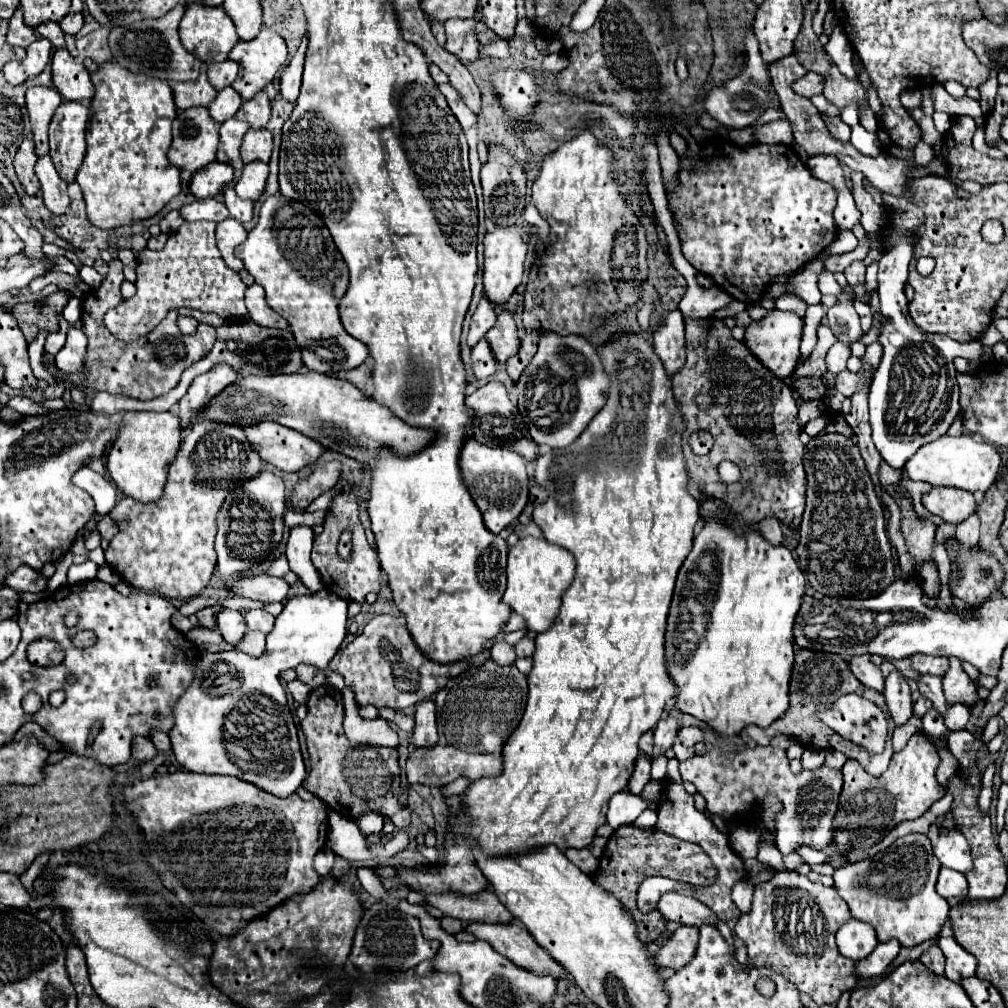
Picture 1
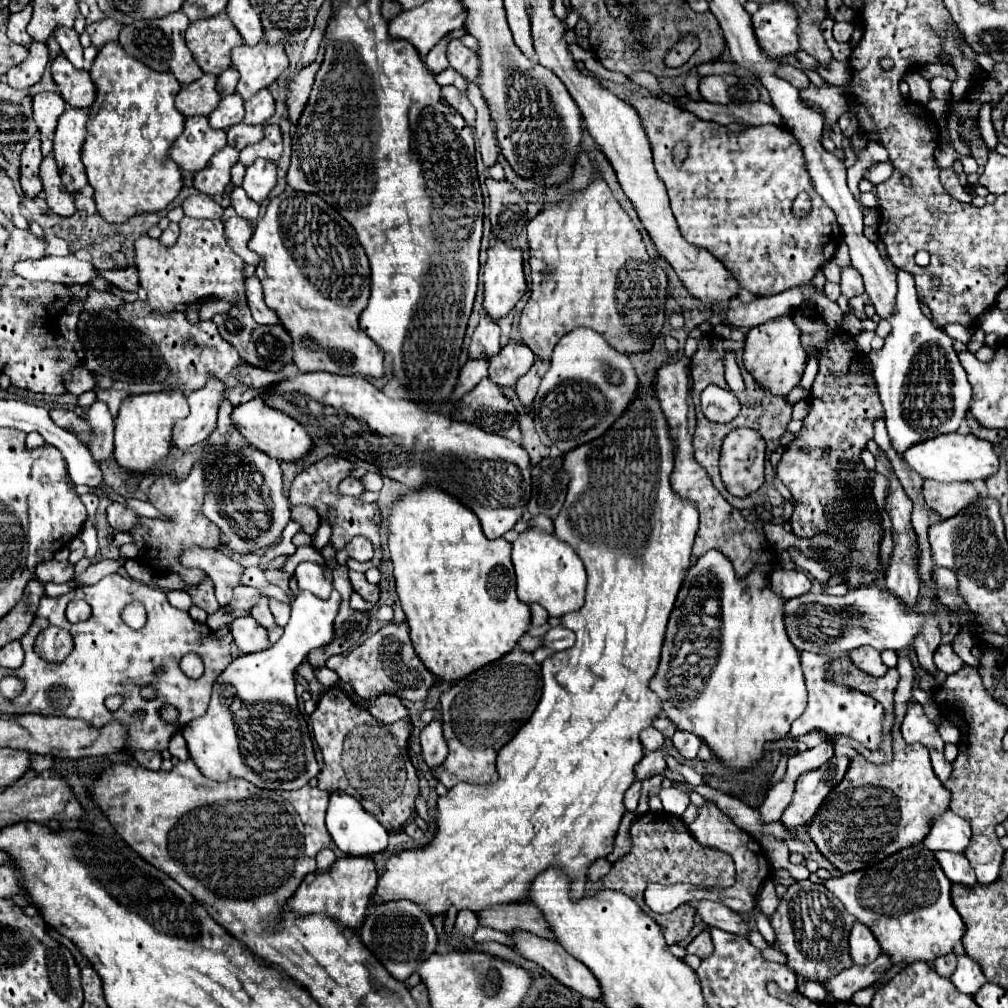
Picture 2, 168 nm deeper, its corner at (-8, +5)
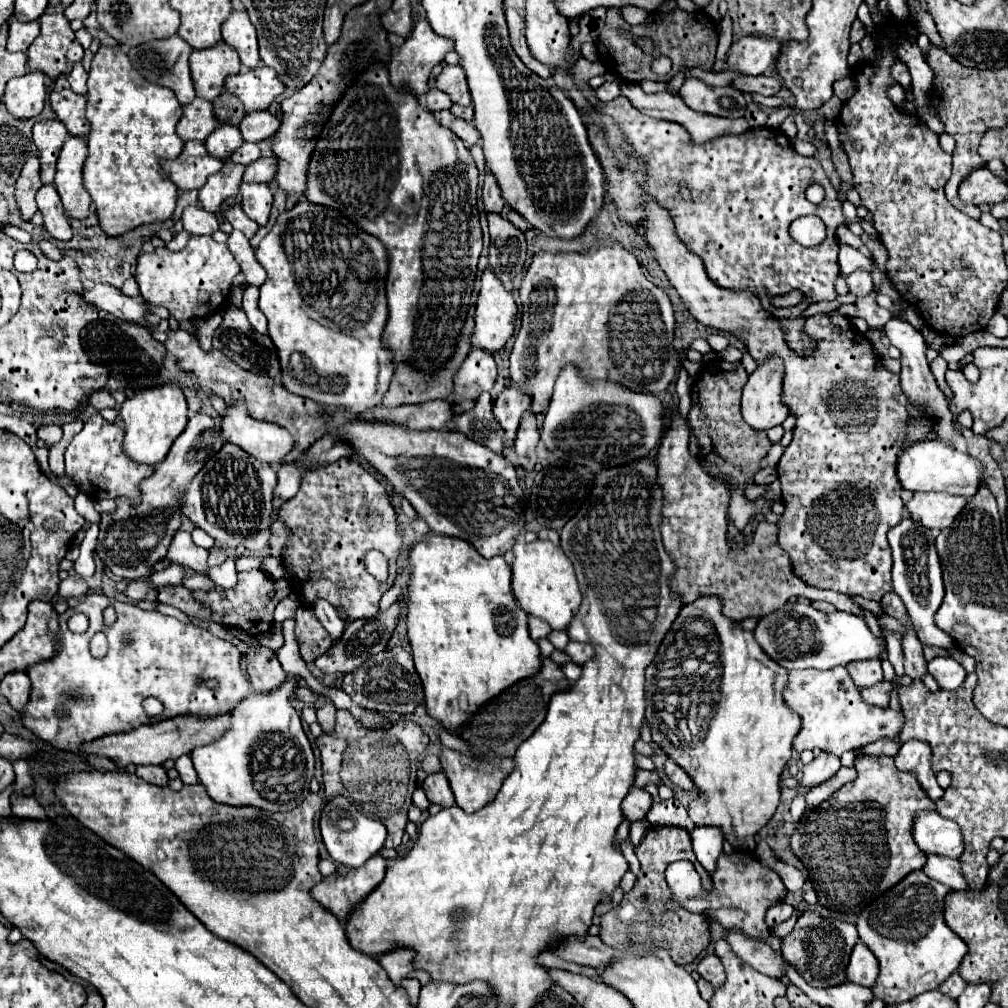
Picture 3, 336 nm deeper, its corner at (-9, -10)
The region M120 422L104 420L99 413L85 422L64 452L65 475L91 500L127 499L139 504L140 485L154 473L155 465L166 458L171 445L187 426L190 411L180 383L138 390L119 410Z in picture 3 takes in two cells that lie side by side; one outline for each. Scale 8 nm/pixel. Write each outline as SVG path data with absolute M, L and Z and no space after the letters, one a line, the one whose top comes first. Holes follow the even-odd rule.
M168 383L156 388L138 390L133 398L126 399L119 410L120 422L124 427L122 449L132 463L151 467L166 458L171 445L187 426L190 411L188 401L180 383Z
M96 413L84 425L81 432L73 436L64 452L65 475L69 476L76 488L87 494L91 500L127 499L130 503L139 504L142 495L140 485L153 475L154 467L132 463L132 460L124 455L124 427L121 422L108 422Z

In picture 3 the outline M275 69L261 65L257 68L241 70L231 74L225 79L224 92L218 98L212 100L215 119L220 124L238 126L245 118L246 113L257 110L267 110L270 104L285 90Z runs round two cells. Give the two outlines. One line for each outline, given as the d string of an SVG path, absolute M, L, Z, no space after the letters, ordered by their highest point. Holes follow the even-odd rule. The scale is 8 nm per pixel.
M264 65L227 76L224 87L239 98L245 113L267 110L285 88L275 69Z
M224 89L224 92L218 98L213 99L212 104L218 125L231 124L238 126L245 118L246 113L243 104L237 96L228 92L227 89Z

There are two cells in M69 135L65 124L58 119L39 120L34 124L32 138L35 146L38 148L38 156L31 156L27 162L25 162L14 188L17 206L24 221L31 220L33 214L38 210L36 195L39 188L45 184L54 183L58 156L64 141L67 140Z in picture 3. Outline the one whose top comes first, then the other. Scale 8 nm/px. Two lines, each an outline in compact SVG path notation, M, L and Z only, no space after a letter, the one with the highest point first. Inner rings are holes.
M58 119L39 120L32 129L32 138L40 158L40 180L45 184L54 183L56 163L69 132Z
M31 156L23 165L14 188L17 206L24 221L31 220L37 212L36 195L43 185L40 180L40 158Z

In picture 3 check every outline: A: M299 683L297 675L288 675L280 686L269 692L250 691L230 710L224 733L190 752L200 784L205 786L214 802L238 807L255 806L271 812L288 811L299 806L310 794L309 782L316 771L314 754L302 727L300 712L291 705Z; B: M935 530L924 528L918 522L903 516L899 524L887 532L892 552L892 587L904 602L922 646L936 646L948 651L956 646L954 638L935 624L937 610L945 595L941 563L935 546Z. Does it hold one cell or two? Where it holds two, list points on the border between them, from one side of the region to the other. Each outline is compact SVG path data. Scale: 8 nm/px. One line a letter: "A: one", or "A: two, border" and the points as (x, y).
A: one
B: one

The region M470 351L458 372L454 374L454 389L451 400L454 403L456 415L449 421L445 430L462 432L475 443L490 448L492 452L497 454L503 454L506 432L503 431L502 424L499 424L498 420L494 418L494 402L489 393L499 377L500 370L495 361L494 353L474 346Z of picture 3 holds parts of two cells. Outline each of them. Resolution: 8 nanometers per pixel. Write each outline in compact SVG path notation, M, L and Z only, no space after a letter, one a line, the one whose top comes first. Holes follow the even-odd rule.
M474 347L454 374L454 389L451 400L454 412L462 414L471 410L483 392L490 392L500 370L494 353Z
M483 392L478 396L475 406L467 412L454 415L445 430L462 432L475 443L490 448L497 454L503 454L506 432L494 418L494 402L491 398L489 392Z

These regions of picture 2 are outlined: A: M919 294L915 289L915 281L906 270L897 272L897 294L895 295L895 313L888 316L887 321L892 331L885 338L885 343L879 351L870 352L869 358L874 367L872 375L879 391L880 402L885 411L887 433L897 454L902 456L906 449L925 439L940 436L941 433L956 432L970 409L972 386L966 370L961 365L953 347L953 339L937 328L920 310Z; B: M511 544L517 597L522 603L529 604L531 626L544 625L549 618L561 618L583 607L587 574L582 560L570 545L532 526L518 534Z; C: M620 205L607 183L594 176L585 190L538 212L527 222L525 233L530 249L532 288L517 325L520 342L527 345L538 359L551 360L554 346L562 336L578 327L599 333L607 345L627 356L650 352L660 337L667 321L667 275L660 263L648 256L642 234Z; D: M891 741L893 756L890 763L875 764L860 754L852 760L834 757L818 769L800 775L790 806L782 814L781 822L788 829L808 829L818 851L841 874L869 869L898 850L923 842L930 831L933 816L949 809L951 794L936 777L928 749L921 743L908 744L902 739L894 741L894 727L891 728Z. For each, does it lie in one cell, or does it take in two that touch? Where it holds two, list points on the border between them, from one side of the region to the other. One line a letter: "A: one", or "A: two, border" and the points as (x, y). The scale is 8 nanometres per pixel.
A: one
B: two, border (529, 604), (537, 602), (549, 617)
C: one
D: two, border (851, 760), (842, 778), (829, 791), (807, 826)

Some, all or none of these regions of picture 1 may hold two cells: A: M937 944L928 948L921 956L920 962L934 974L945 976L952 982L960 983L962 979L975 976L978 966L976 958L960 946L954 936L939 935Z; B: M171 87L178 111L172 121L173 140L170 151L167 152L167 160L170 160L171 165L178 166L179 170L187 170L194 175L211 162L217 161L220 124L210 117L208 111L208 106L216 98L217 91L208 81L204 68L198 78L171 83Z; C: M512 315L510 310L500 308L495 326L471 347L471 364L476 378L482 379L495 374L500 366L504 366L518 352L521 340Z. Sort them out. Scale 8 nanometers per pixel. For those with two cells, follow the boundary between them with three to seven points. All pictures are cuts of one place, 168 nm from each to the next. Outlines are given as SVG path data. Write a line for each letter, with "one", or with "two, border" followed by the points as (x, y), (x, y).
A: two, border (937, 944), (944, 956), (943, 975)
B: two, border (207, 107), (204, 105), (192, 105), (186, 109), (180, 108), (178, 110)
C: two, border (485, 336), (493, 358), (500, 365)

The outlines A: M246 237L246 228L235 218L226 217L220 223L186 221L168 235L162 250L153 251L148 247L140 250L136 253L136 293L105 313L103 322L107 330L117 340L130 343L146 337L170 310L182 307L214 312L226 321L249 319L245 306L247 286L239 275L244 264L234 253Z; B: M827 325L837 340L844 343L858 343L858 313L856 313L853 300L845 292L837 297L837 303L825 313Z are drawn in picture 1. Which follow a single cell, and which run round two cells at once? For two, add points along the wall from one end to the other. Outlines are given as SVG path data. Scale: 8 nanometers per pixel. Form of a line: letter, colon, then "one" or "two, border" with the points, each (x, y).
A: two, border (217, 223), (214, 229), (217, 250), (223, 261), (230, 268), (238, 272)
B: one

